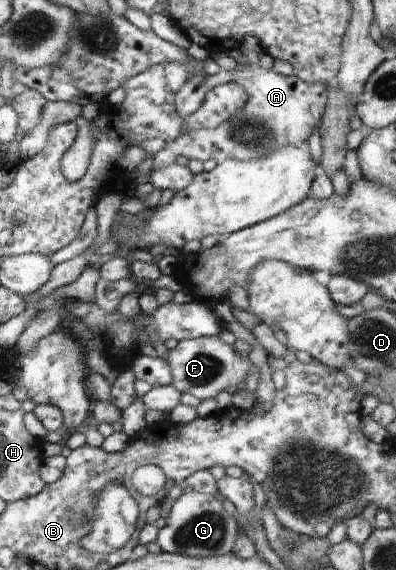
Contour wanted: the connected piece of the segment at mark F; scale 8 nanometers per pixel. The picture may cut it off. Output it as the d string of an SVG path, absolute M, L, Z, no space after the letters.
M217 336L197 337L194 339L183 339L174 350L168 352L168 363L172 372L172 385L182 394L192 394L199 400L216 397L222 390L237 391L244 386L247 374L253 364L248 358L240 357L232 345L225 343Z

